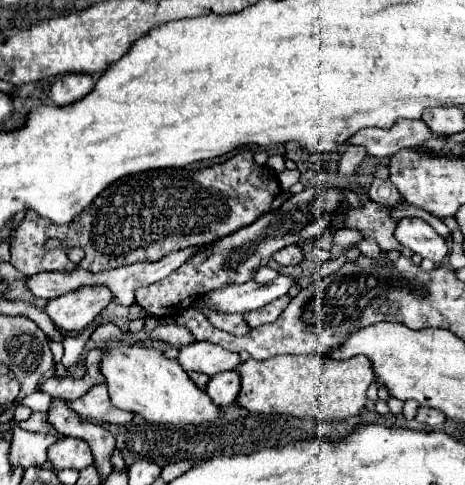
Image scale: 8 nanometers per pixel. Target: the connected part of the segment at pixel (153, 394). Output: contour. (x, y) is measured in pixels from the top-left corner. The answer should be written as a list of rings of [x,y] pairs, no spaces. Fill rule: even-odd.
[[[110,344],[104,348],[100,372],[106,378],[110,402],[134,414],[140,414],[148,422],[166,424],[202,424],[202,420],[216,420],[220,408],[200,390],[176,360],[164,356],[162,350],[144,344]]]

